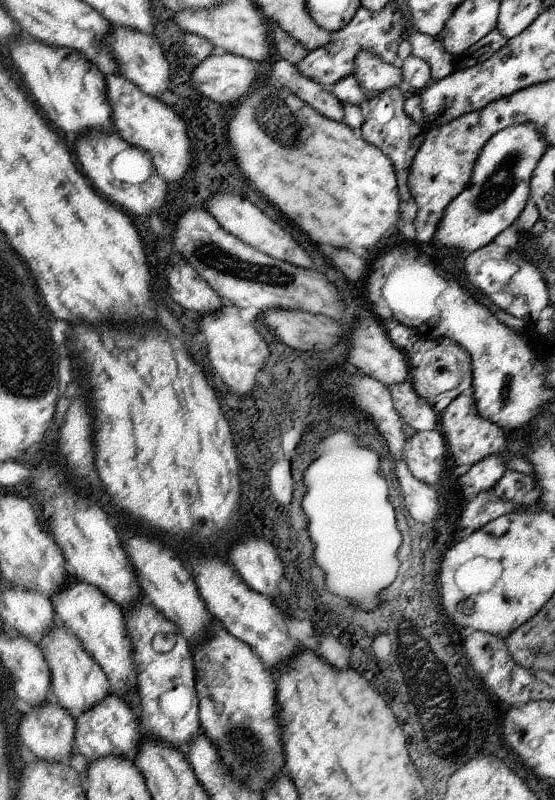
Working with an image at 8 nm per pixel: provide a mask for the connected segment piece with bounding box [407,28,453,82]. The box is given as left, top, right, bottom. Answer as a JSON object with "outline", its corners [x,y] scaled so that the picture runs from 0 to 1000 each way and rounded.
{"outline":[[[733,35],[733,50],[741,58],[741,70],[759,73],[773,80],[777,103],[787,103],[787,100],[816,93],[816,70],[809,70],[798,63],[795,50],[777,48],[777,45],[762,45],[755,40],[741,40],[737,35]]]}

